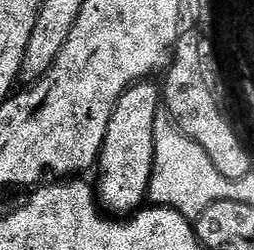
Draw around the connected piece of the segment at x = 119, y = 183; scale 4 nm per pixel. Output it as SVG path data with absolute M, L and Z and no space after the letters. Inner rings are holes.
M144 80L128 87L117 100L113 116L109 116L109 128L105 132L97 163L97 201L111 216L130 216L147 202L147 188L155 155L153 128L161 112L161 90L153 83Z

